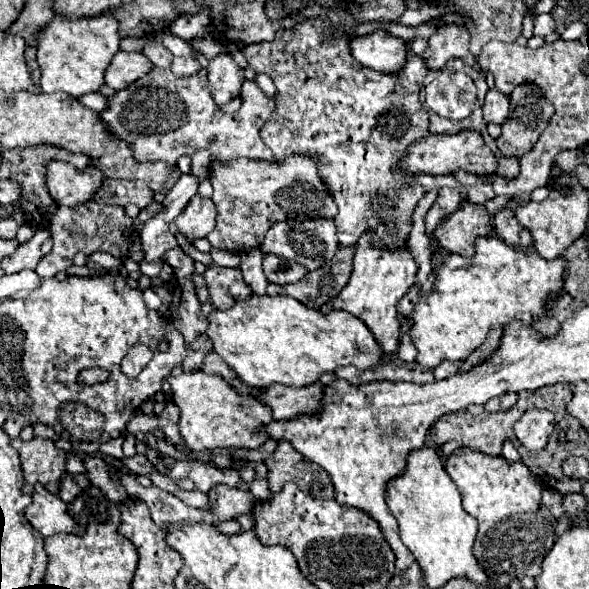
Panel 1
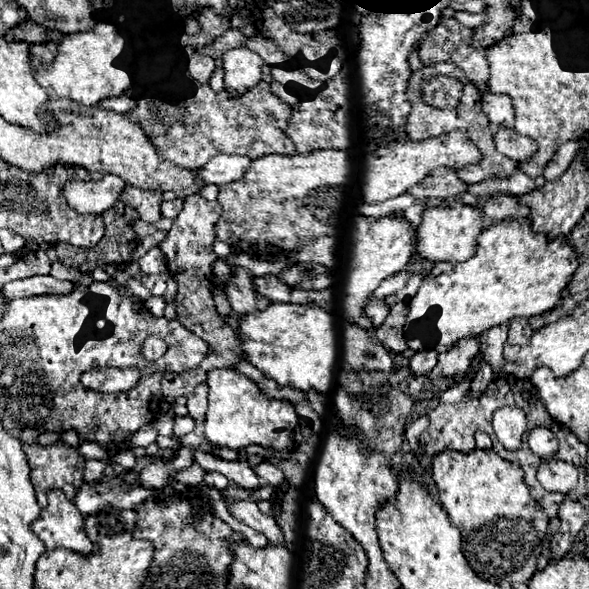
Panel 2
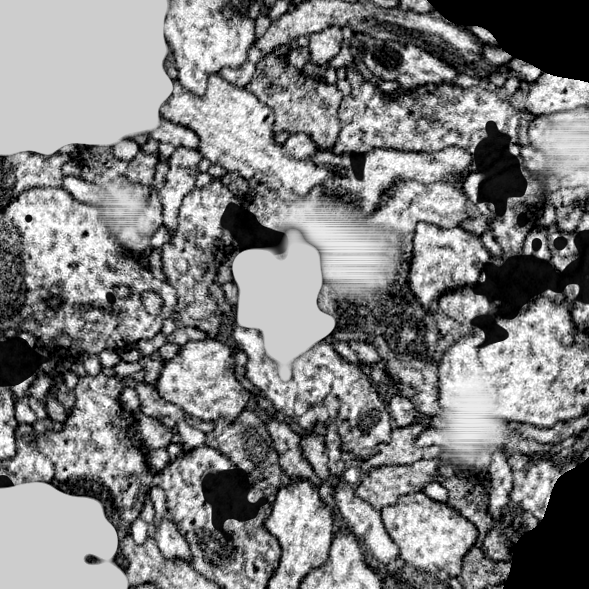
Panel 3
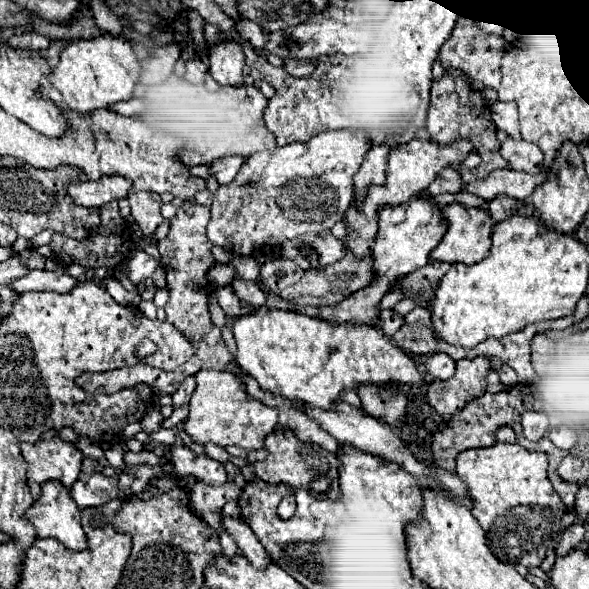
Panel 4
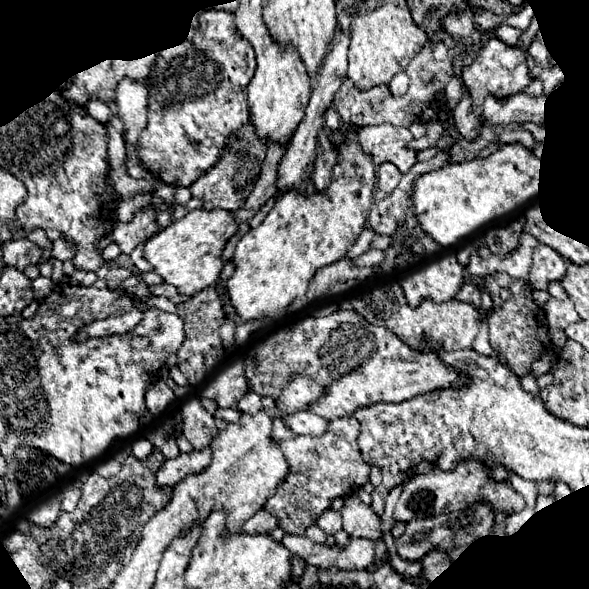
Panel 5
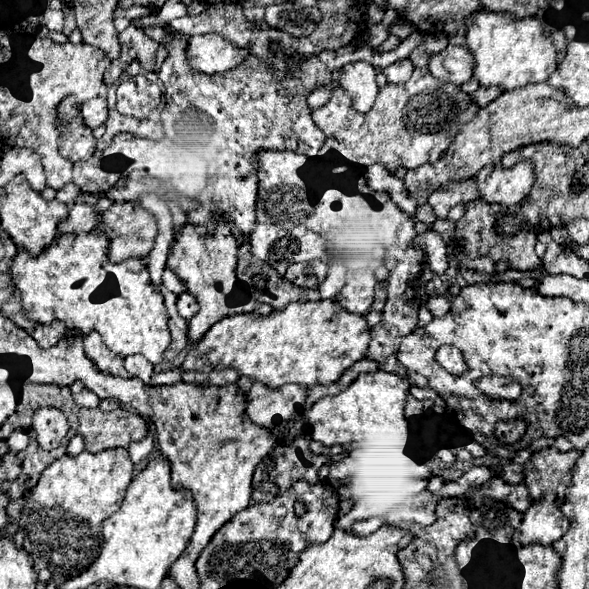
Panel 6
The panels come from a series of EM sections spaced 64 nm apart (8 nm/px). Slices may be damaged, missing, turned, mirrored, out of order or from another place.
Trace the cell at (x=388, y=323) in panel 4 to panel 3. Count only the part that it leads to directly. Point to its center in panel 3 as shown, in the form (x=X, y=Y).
(x=343, y=349)

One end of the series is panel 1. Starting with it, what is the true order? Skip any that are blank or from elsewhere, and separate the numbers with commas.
1, 6, 2, 4, 5, 3

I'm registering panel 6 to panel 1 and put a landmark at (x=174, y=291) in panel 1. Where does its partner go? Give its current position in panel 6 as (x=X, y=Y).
(x=412, y=295)

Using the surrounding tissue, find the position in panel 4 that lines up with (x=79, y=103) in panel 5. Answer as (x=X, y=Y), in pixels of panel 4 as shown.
(x=219, y=573)

